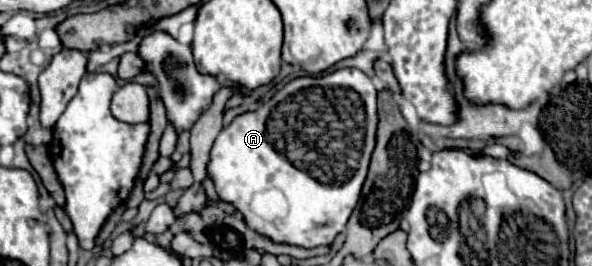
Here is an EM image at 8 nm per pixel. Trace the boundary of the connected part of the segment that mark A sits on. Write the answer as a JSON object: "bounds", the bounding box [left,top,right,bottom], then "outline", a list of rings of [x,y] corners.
{"bounds":[207,69,377,249],"outline":[[[337,69],[333,73],[327,73],[323,77],[297,77],[289,81],[283,89],[279,89],[267,103],[263,103],[257,111],[247,111],[237,115],[223,131],[217,135],[211,151],[209,151],[209,161],[207,161],[207,177],[213,181],[215,191],[221,201],[231,203],[245,219],[247,227],[253,229],[255,233],[271,239],[273,243],[285,243],[285,245],[297,245],[305,249],[315,249],[315,247],[331,247],[335,237],[345,229],[357,199],[361,195],[361,187],[367,175],[369,167],[369,157],[375,147],[375,129],[377,129],[377,89],[371,83],[371,79],[359,71],[359,69]]]}

